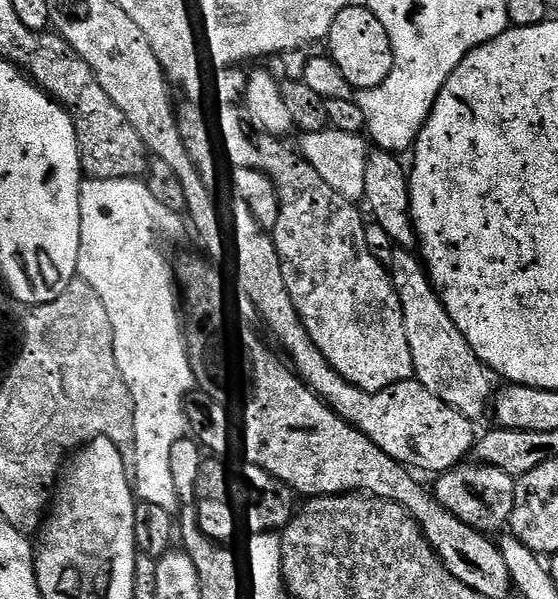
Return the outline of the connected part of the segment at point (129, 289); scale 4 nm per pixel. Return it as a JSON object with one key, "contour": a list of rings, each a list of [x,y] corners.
{"contour":[[[134,177],[81,180],[80,242],[76,271],[79,280],[86,282],[94,295],[102,299],[102,307],[106,307],[106,315],[110,315],[114,359],[132,396],[134,443],[130,458],[130,484],[137,501],[155,503],[157,507],[169,511],[175,510],[178,500],[170,471],[170,447],[189,432],[188,420],[184,418],[184,403],[194,389],[188,353],[184,350],[182,307],[174,286],[174,273],[170,271],[167,255],[160,250],[160,240],[174,236],[179,225],[182,225],[181,218],[158,203],[143,180]]]}

